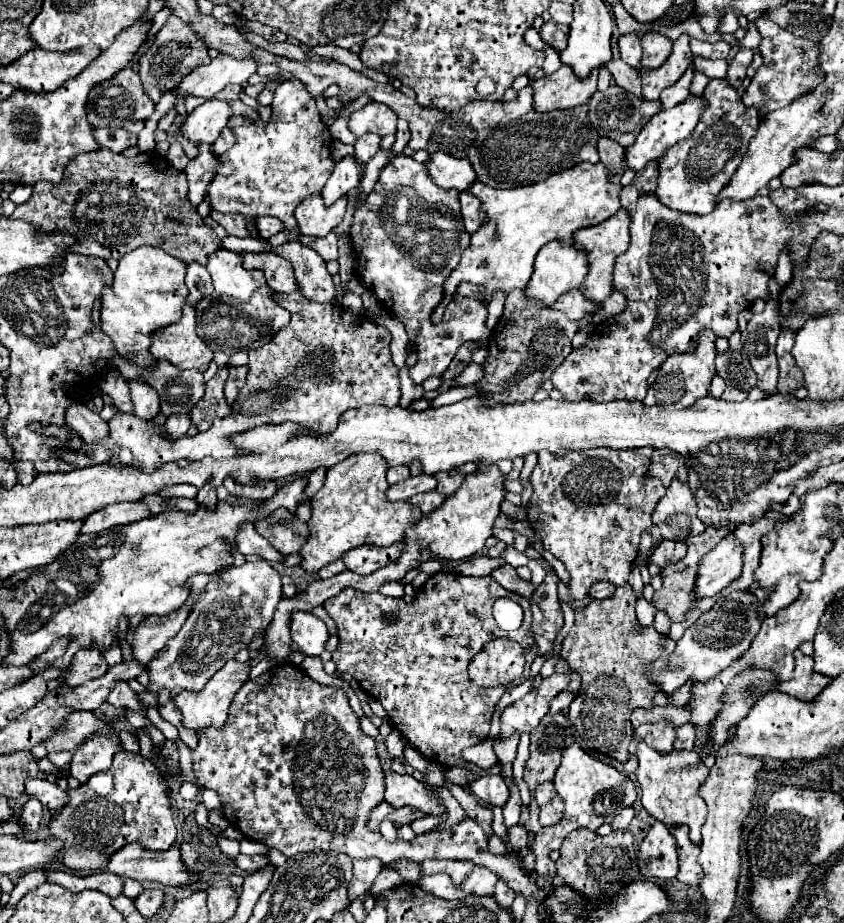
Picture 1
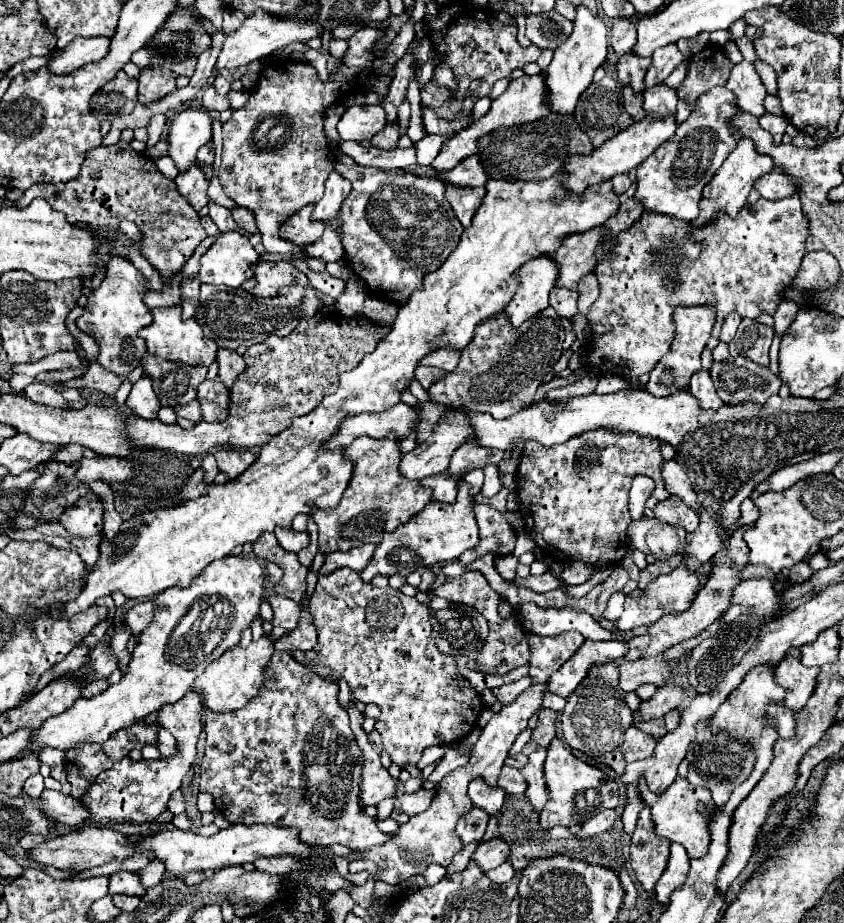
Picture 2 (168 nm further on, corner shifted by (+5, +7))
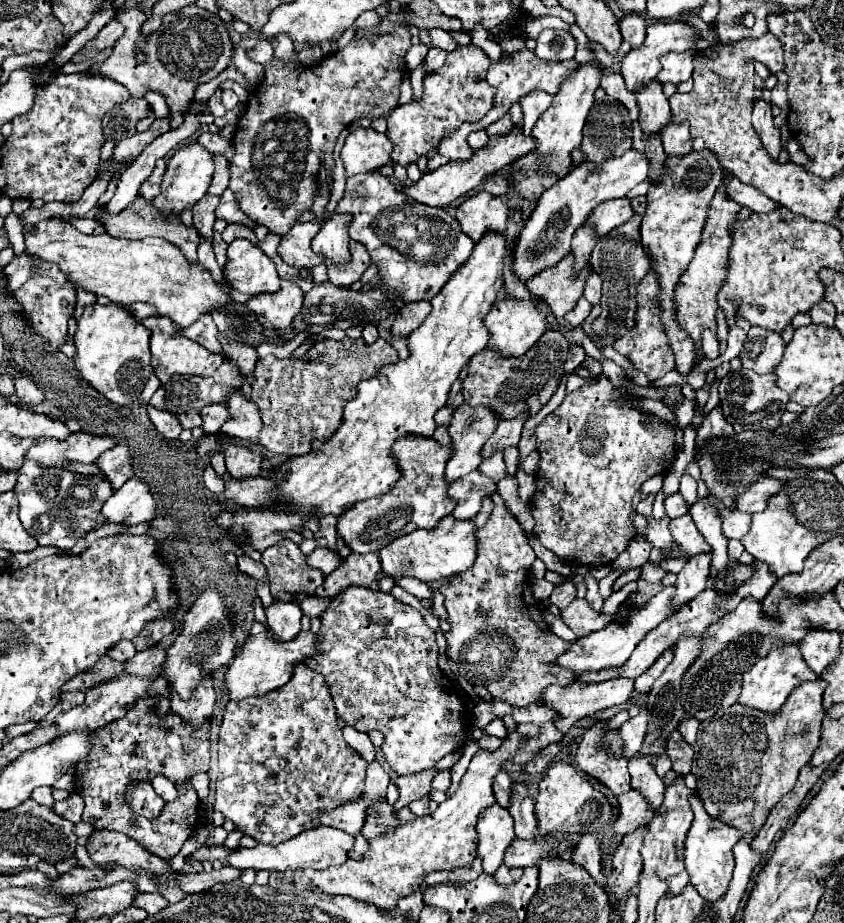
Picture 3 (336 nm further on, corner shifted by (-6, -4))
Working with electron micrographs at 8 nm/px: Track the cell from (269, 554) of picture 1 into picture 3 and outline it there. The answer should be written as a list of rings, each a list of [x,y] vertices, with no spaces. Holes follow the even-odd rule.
[[[289,539],[287,543],[281,543],[281,547],[269,547],[267,551],[263,551],[261,561],[267,567],[271,587],[281,587],[289,593],[307,589],[307,595],[277,595],[277,601],[291,601],[299,605],[315,593],[325,577],[319,569],[313,569],[305,563],[305,555]]]

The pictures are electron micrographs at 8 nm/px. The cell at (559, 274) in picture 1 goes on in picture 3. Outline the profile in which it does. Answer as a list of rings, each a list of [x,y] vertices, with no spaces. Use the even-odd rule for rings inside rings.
[[[531,295],[529,299],[509,297],[509,299],[503,299],[503,301],[495,303],[491,307],[491,311],[487,313],[487,319],[483,319],[485,327],[491,331],[491,343],[489,343],[489,347],[499,349],[507,357],[527,353],[527,349],[531,345],[535,345],[535,341],[547,331],[549,315],[553,315],[553,313],[547,307],[547,303],[543,299],[537,299],[535,295]]]

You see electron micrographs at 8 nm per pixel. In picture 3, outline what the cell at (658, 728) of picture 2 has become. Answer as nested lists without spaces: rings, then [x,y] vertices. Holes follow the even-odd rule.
[[[673,731],[673,735],[669,735],[669,737],[671,739],[667,739],[667,757],[671,759],[673,769],[685,775],[685,773],[691,771],[693,749],[677,731]]]

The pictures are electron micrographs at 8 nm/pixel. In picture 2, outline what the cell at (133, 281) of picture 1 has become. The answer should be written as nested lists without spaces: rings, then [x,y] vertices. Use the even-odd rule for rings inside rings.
[[[112,258],[108,264],[106,278],[102,280],[100,288],[88,296],[84,314],[76,320],[78,330],[82,330],[84,334],[90,334],[100,346],[96,362],[104,370],[108,370],[120,378],[128,376],[134,368],[138,368],[140,360],[146,354],[144,340],[138,338],[138,330],[152,324],[152,314],[146,308],[146,304],[142,302],[144,292],[146,292],[146,288],[142,284],[140,272],[128,260]]]

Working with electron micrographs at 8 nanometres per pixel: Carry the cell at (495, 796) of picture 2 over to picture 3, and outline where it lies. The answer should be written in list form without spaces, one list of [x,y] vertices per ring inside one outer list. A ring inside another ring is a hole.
[[[497,803],[485,807],[479,813],[477,833],[479,833],[477,853],[483,857],[483,871],[495,873],[503,863],[505,849],[515,839],[511,813],[505,807],[499,807]]]

